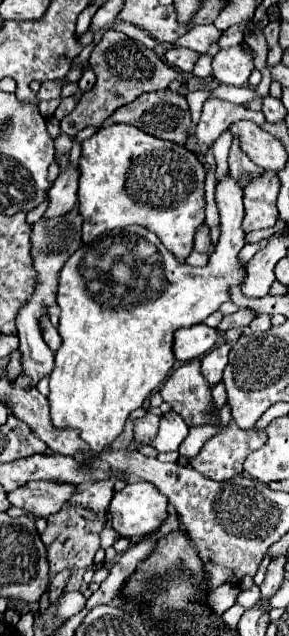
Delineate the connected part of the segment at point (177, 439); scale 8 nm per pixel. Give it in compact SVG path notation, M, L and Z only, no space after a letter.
M168 412L162 414L160 418L160 432L158 436L152 440L152 446L158 452L170 452L170 450L178 450L178 446L184 442L184 438L188 436L188 426L182 422L180 414Z

